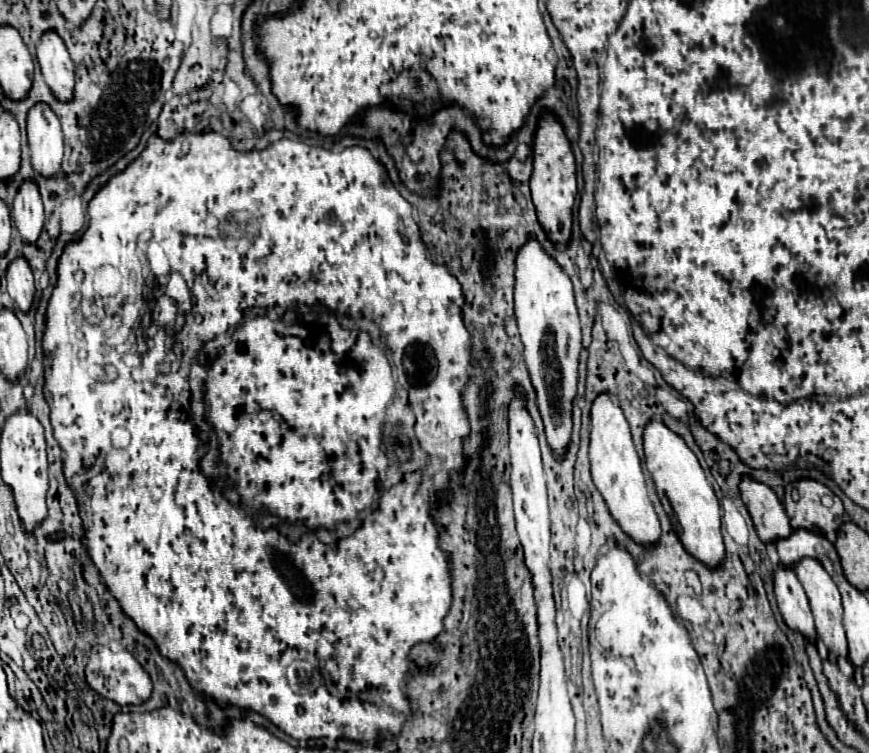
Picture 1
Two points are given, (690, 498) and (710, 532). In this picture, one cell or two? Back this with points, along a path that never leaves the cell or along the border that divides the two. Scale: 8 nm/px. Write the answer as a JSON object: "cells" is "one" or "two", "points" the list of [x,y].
{"cells":"one","points":[[700,517]]}

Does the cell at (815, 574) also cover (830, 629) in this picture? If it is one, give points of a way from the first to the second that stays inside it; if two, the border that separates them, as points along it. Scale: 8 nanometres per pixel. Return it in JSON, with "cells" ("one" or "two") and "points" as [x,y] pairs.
{"cells":"one","points":[[821,602]]}

